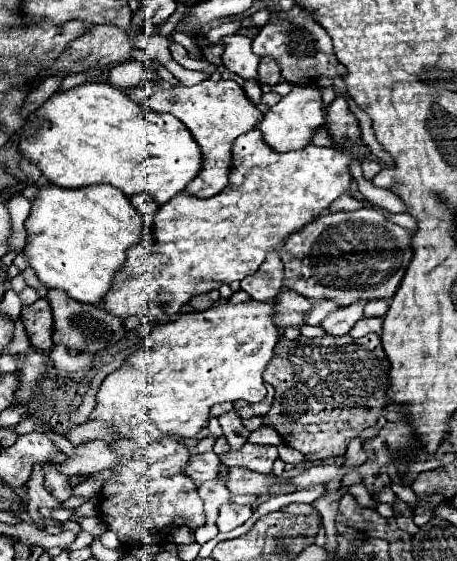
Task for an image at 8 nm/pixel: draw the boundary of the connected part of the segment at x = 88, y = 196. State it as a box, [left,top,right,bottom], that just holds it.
[23,183,145,305]

